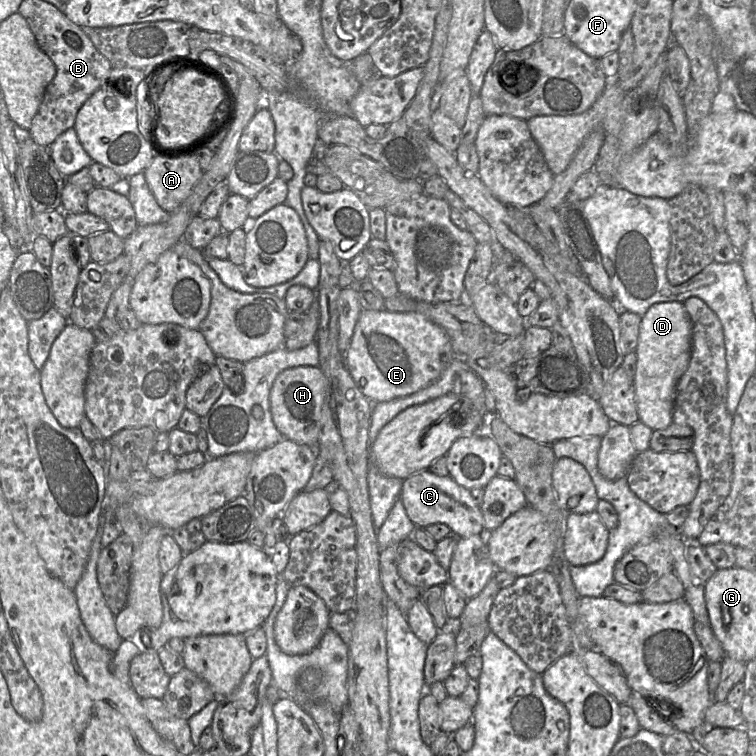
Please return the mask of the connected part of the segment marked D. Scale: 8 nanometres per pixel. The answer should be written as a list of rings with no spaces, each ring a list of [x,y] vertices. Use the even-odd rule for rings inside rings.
[[[683,302],[653,304],[642,316],[635,349],[637,362],[633,376],[639,421],[653,431],[672,423],[676,386],[691,357],[692,323]]]

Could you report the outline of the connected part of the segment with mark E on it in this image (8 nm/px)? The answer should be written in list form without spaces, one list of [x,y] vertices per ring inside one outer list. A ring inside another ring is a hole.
[[[362,309],[346,352],[346,366],[364,396],[373,403],[381,403],[427,387],[454,358],[447,333],[425,316]]]

